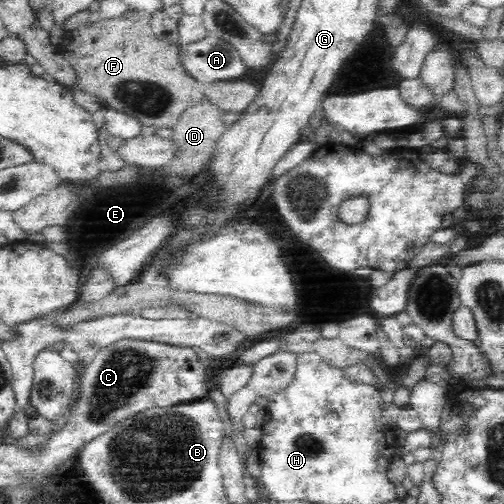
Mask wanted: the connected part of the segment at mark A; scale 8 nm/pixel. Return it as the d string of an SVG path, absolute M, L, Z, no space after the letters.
M212 33L194 42L178 45L186 72L200 84L233 81L246 74L246 65L236 47Z

